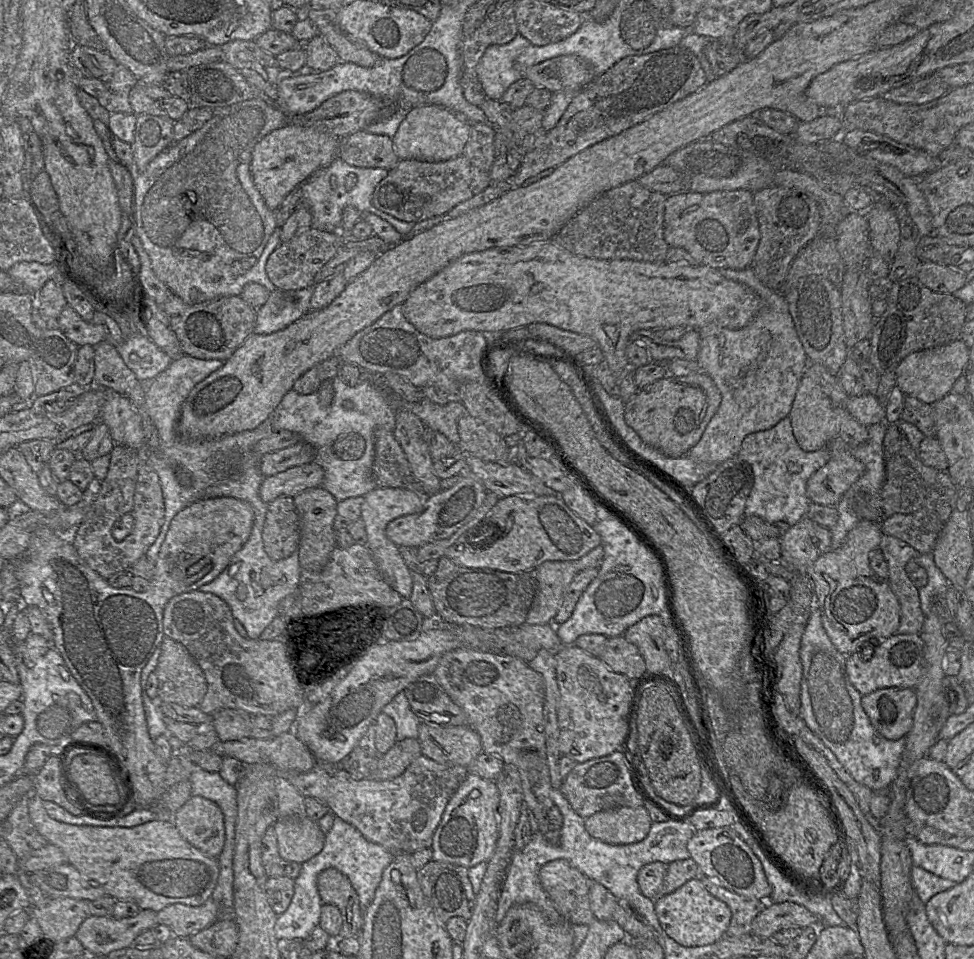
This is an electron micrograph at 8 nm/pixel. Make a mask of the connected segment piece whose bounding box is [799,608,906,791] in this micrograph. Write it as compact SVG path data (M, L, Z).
M818 608L811 612L803 632L800 660L802 678L799 716L853 779L874 791L887 790L896 776L906 738L888 740L873 727L861 706L862 695L847 677L846 656L831 642Z

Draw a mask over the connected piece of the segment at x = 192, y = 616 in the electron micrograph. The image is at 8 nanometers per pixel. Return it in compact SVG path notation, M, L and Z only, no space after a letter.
M200 590L177 595L164 607L165 637L184 645L204 672L207 692L199 709L209 716L230 708L274 718L288 709L301 708L307 685L298 680L290 647L280 640L242 637L235 628L234 619L224 600Z

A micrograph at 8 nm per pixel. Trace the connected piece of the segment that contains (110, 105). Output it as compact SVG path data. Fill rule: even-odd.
M117 65L115 71L104 81L105 90L98 97L99 103L110 113L133 113L129 94L138 82L129 69L123 65Z

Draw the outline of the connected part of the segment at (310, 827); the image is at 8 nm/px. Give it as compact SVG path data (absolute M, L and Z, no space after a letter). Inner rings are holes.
M307 816L278 819L273 827L279 854L286 861L303 864L324 847L326 833Z

